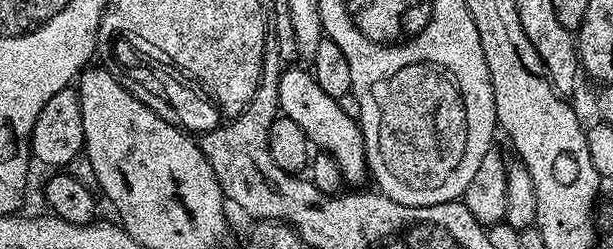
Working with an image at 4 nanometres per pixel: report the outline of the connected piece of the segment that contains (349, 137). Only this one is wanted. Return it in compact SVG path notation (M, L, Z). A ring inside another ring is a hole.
M292 67L281 70L278 81L278 99L283 115L290 117L306 133L309 144L317 152L334 157L338 161L338 169L342 169L345 184L360 183L369 178L368 158L364 148L364 135L360 131L357 120L351 119L342 113L339 101L322 93L322 89L312 78L311 70Z

